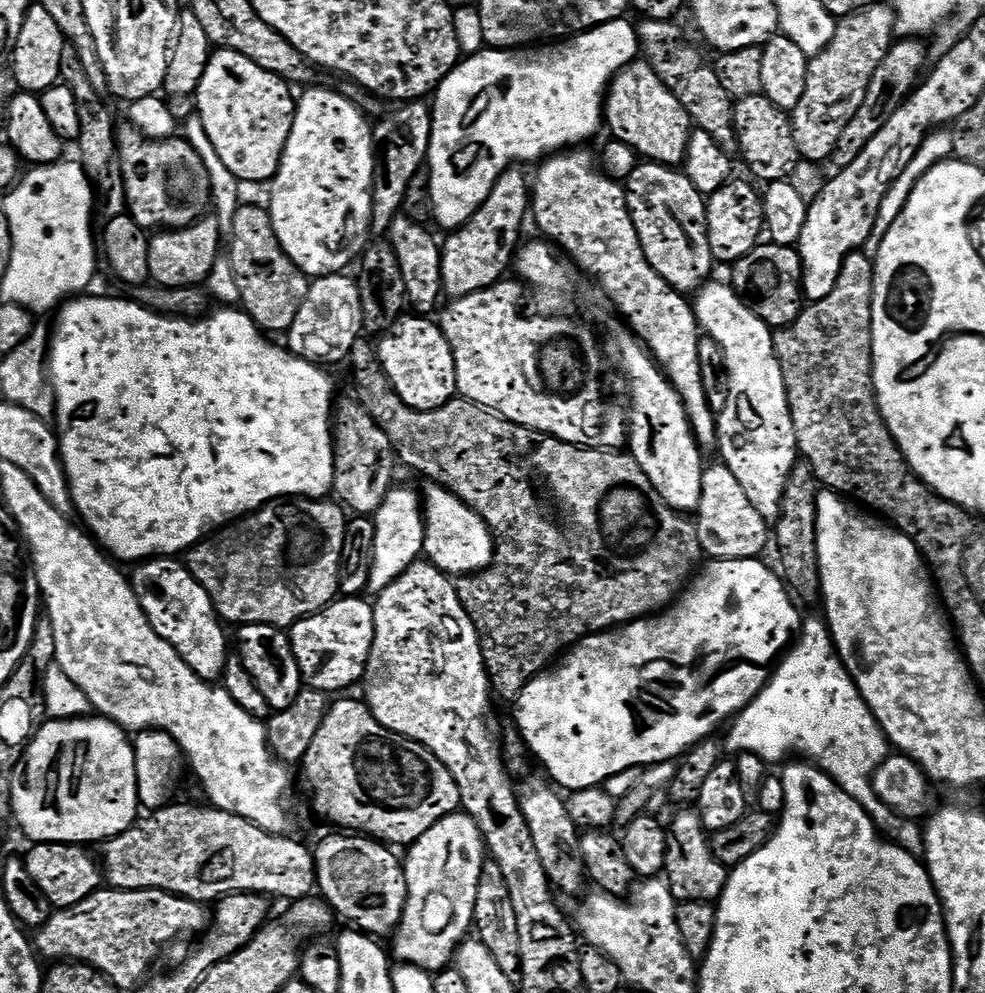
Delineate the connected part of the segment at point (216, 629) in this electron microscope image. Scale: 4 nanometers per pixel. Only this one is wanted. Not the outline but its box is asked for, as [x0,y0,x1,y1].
[131,558,230,682]

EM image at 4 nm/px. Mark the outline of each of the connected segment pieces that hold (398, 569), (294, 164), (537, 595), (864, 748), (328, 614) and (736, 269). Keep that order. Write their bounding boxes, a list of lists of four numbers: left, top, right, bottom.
[[367,486,424,594],[266,87,376,278],[350,338,702,702],[723,619,924,857],[290,596,374,694],[730,242,806,330]]

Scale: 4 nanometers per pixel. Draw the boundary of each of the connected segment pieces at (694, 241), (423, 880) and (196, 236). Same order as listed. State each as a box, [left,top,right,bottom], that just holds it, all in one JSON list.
[[624,162,714,294],[391,810,486,974],[150,214,222,288]]

